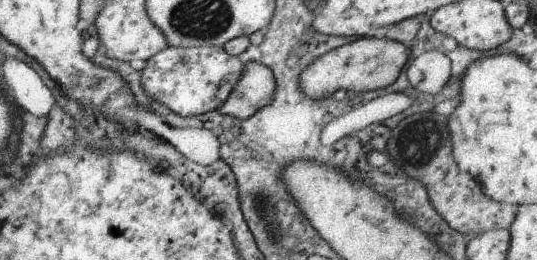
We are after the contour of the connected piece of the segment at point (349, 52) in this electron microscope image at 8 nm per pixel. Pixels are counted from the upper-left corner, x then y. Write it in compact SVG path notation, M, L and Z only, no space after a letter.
M381 34L373 37L362 37L346 45L337 47L334 51L317 57L300 74L300 89L310 97L318 99L335 92L339 88L345 90L377 90L393 84L408 62L409 47L391 40Z

